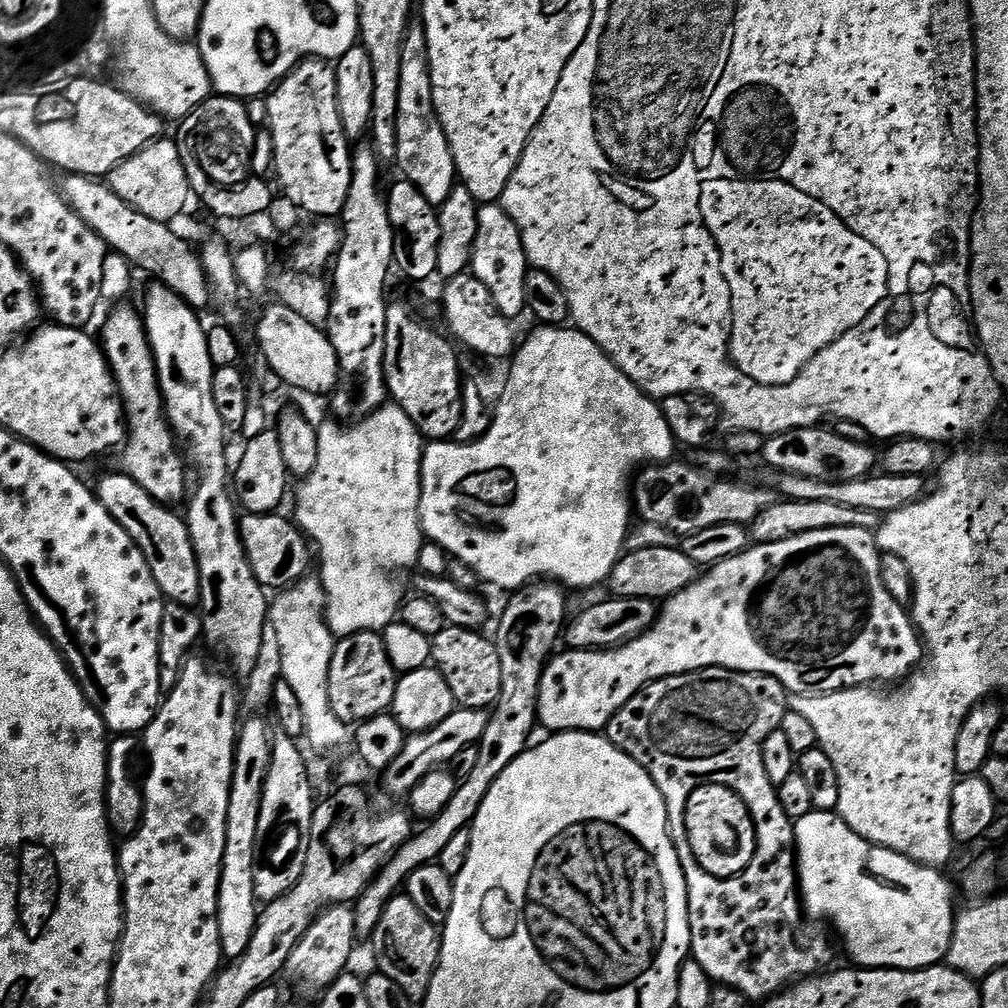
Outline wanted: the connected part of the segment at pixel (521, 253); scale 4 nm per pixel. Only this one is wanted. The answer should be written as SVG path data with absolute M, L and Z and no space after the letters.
M485 203L478 214L478 234L472 247L470 272L486 286L494 306L507 318L525 315L528 306L526 278L529 271L528 255L518 226L499 203Z

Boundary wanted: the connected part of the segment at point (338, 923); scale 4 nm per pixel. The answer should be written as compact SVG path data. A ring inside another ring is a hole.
M334 904L331 908L325 908L310 926L310 930L306 930L306 934L298 941L296 949L288 959L287 973L293 975L292 980L300 987L301 994L313 998L319 997L338 977L345 975L347 968L344 967L352 960L352 947L355 946L356 940L358 941L358 933L355 911L347 904Z

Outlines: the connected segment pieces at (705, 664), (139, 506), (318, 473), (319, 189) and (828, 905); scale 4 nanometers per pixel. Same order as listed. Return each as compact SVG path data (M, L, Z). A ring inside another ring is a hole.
M857 526L854 528L831 528L830 530L810 530L810 534L798 534L794 538L786 538L782 542L770 542L769 544L753 543L751 546L744 549L744 551L734 554L725 560L719 560L716 564L711 565L705 574L697 575L696 581L690 586L686 586L678 594L669 596L667 600L663 601L662 607L659 609L656 621L652 624L650 630L646 630L638 638L627 640L625 644L619 644L617 648L586 648L583 650L564 650L559 654L553 655L548 661L548 665L544 668L544 673L540 679L540 693L536 699L536 715L541 725L545 724L549 729L549 733L555 734L557 732L595 732L599 733L601 730L607 729L608 724L614 718L614 714L618 714L618 710L622 710L622 706L626 706L626 702L630 702L630 698L637 696L646 685L651 684L653 680L660 680L663 676L677 676L678 674L686 674L687 672L697 672L703 668L725 668L731 672L761 672L764 676L774 677L783 688L785 688L792 696L820 696L824 692L837 692L843 688L858 688L861 686L876 686L876 685L891 685L893 682L903 681L905 678L917 671L916 664L925 659L926 649L920 639L920 633L916 630L916 625L913 624L909 609L905 605L894 602L894 598L890 598L890 590L886 590L886 586L882 586L882 574L880 573L880 554L881 551L876 547L876 537L871 531L867 532L867 527Z
M116 470L113 476L101 478L98 495L102 506L106 506L109 514L127 530L142 550L154 574L154 582L158 582L165 598L173 604L199 605L200 571L187 519L181 513L179 516L169 505L159 504L145 488L134 482L134 478L120 470Z
M394 402L385 403L384 407L378 409L374 414L370 414L364 420L357 420L345 426L340 422L331 422L332 424L320 424L318 431L318 462L309 476L303 477L300 489L296 492L296 516L295 523L301 532L313 545L320 547L320 572L318 579L324 586L324 617L328 620L328 629L332 631L333 636L343 638L350 634L359 632L379 632L383 633L389 624L397 619L398 613L402 607L402 595L396 589L396 584L392 581L392 572L399 568L412 568L416 564L416 559L420 556L420 551L426 545L424 527L420 524L420 495L422 494L422 458L426 441L421 436L420 431L414 426L414 422Z
M304 60L272 89L267 100L268 124L272 127L272 148L276 151L276 176L284 187L282 196L292 202L301 213L309 212L312 218L339 217L350 194L353 149L350 147L350 137L344 132L338 110L335 67L327 60Z
M814 810L810 814L806 814L806 818L795 821L794 827L796 829L796 875L803 911L813 921L824 922L820 920L829 920L836 927L836 932L840 935L845 950L852 955L853 961L851 960L851 963L853 965L861 968L897 968L909 972L910 970L932 968L947 957L948 947L952 941L952 928L956 924L958 907L956 908L956 892L952 889L951 882L943 876L943 871L939 867L920 864L918 861L914 861L893 849L872 844L866 838L855 833L836 812L818 812Z

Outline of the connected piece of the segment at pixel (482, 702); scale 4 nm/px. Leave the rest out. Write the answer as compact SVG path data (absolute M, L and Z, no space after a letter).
M445 626L436 636L431 637L431 663L440 669L446 678L460 708L491 709L500 698L502 690L502 662L491 639L470 628Z

